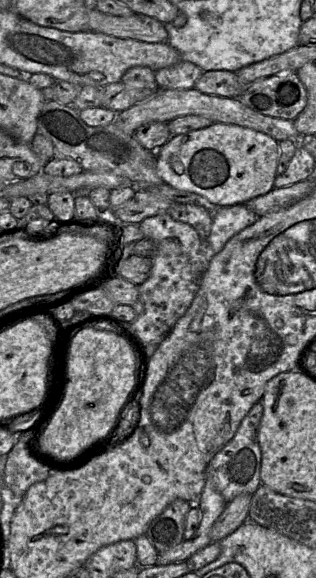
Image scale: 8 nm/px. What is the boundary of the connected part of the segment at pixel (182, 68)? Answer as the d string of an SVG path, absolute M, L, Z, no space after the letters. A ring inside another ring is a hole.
M181 60L155 71L155 79L159 89L191 89L202 73L203 70L194 63Z

